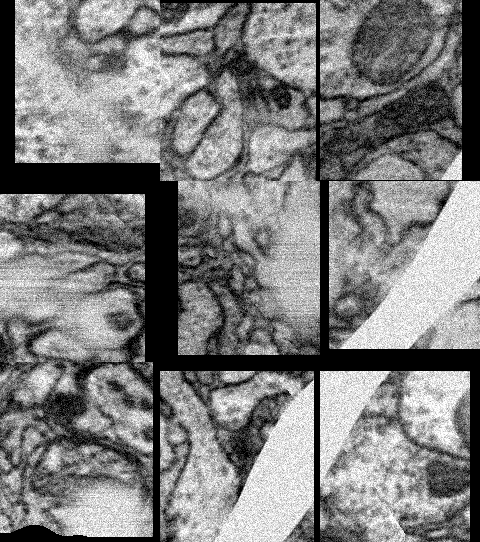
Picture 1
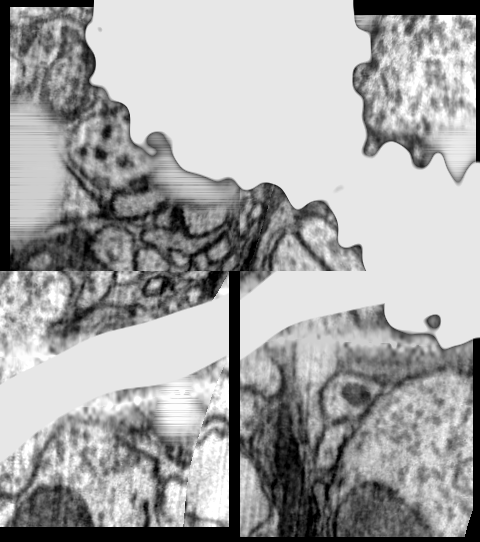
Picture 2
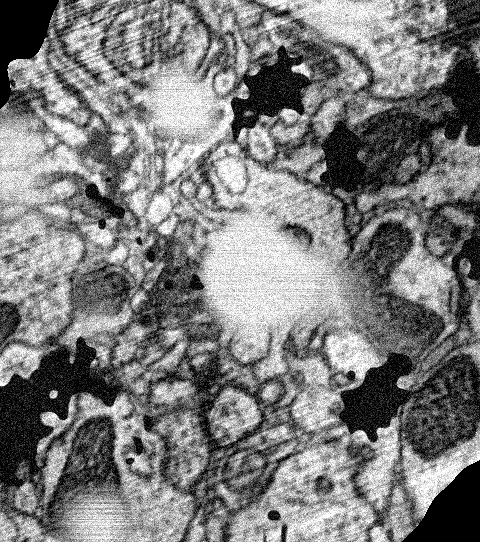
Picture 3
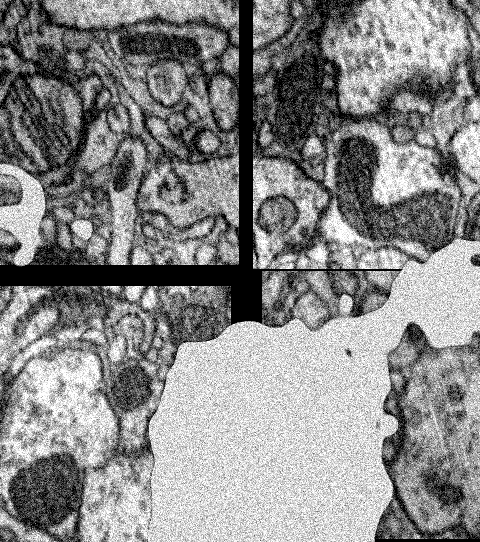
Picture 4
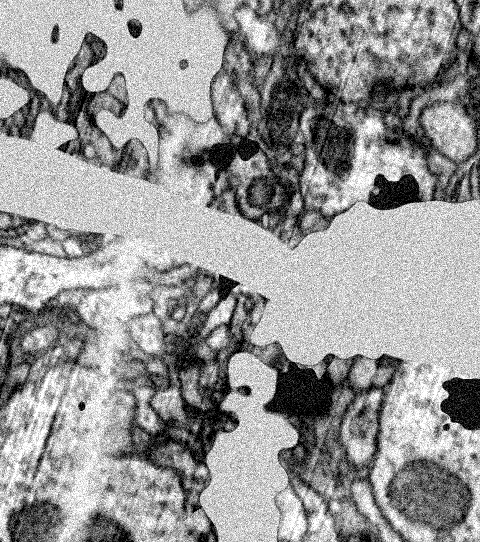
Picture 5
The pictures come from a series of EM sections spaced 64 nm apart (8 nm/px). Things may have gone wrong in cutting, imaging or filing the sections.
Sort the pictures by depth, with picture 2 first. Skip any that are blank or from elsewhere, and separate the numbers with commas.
2, 1, 5, 4, 3

